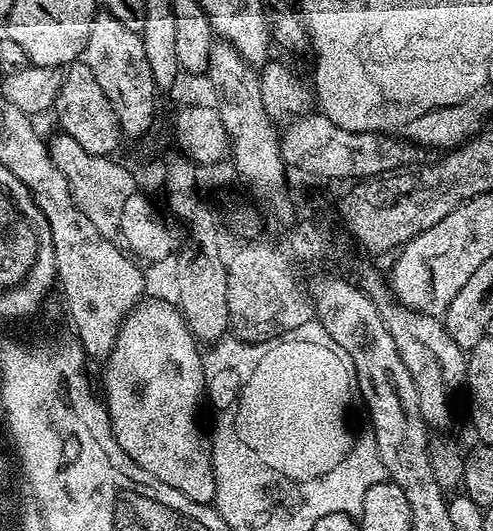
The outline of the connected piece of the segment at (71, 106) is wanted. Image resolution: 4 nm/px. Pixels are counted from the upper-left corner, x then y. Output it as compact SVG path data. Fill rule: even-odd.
M79 60L69 67L64 74L62 89L58 91L58 99L54 101L53 113L58 113L58 122L61 133L72 136L84 152L92 156L110 156L118 146L118 138L123 137L120 124L116 120L116 108L104 96L104 88L96 84L92 72L85 62Z

